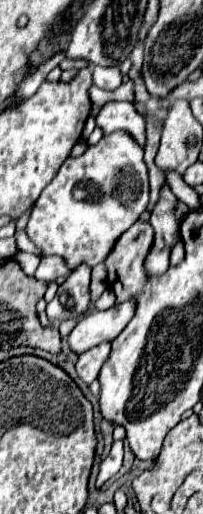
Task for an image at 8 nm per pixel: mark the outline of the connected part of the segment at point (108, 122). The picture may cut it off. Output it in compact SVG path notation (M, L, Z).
M106 102L102 112L96 116L96 126L104 132L104 136L124 130L142 148L146 146L146 122L130 102Z

